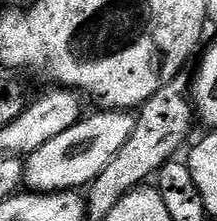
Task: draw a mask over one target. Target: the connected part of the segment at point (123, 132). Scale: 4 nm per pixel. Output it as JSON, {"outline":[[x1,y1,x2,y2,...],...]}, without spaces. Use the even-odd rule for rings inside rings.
{"outline":[[125,110,95,113,99,114,88,113,79,119,77,125,69,128,69,132,61,132,61,136,49,140,49,144,41,144,37,152,26,155,23,180,28,191,41,194,75,192,105,172,105,164,109,164,109,160,121,152,125,140,133,136,136,115]]}

